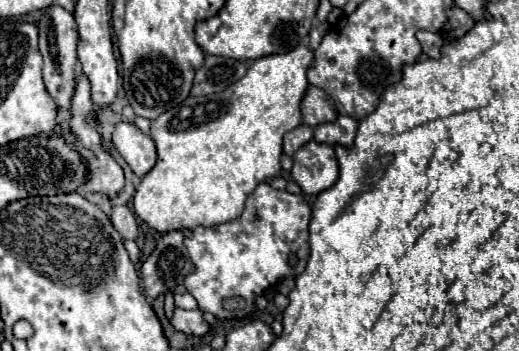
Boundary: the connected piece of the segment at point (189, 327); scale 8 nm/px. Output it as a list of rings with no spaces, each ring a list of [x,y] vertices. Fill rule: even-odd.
[[[176,307],[176,309],[174,309],[174,317],[172,317],[172,325],[174,325],[178,331],[188,333],[188,335],[204,335],[204,333],[208,333],[208,329],[210,329],[210,325],[204,321],[200,309],[186,311],[186,309]]]

